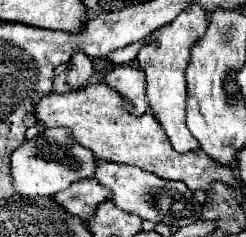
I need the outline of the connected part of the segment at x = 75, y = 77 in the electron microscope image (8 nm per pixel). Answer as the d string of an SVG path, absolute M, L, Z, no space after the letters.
M75 54L71 60L71 68L67 74L67 84L73 90L79 90L83 86L87 86L89 78L93 76L93 64L85 54Z

